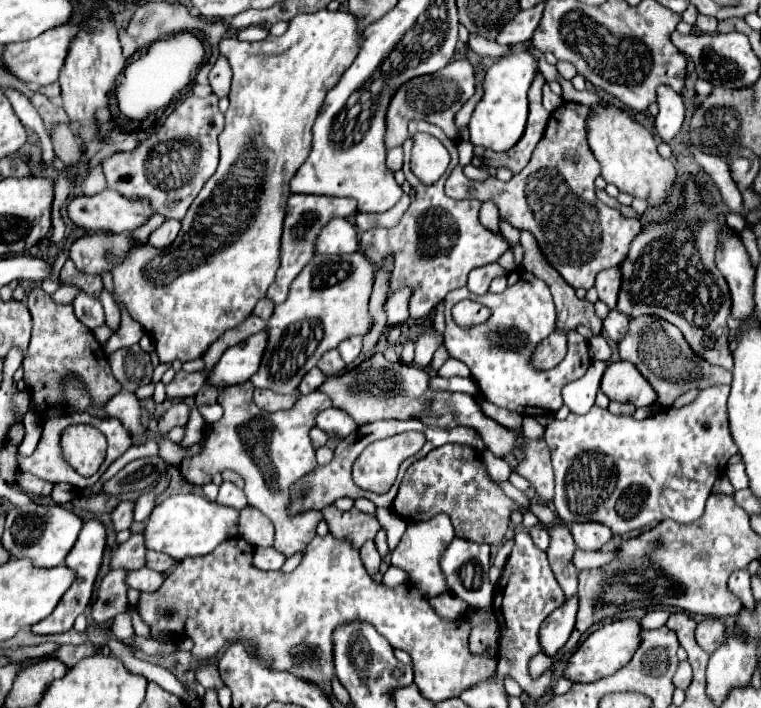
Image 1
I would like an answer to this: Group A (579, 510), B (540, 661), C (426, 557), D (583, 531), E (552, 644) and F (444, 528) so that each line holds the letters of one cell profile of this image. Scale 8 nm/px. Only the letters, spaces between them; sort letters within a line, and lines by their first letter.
A
B
C F
D
E

